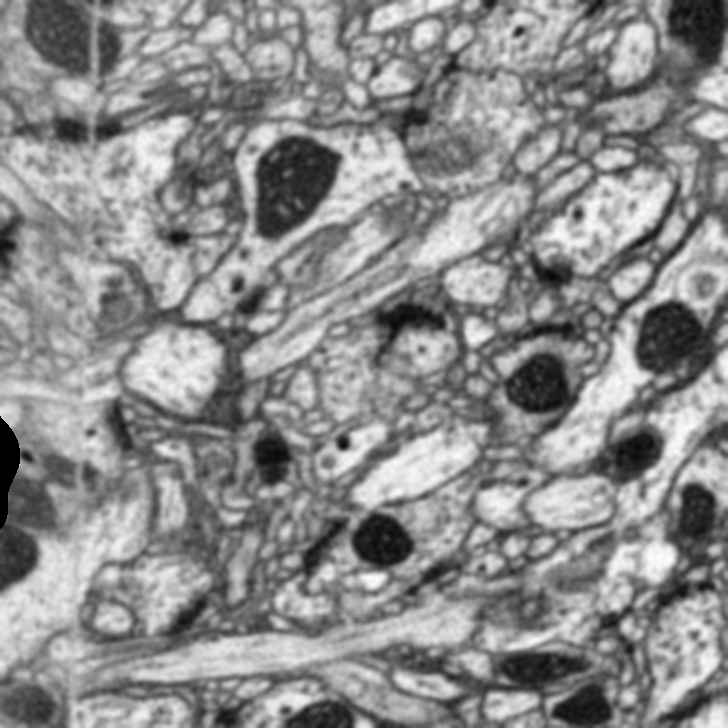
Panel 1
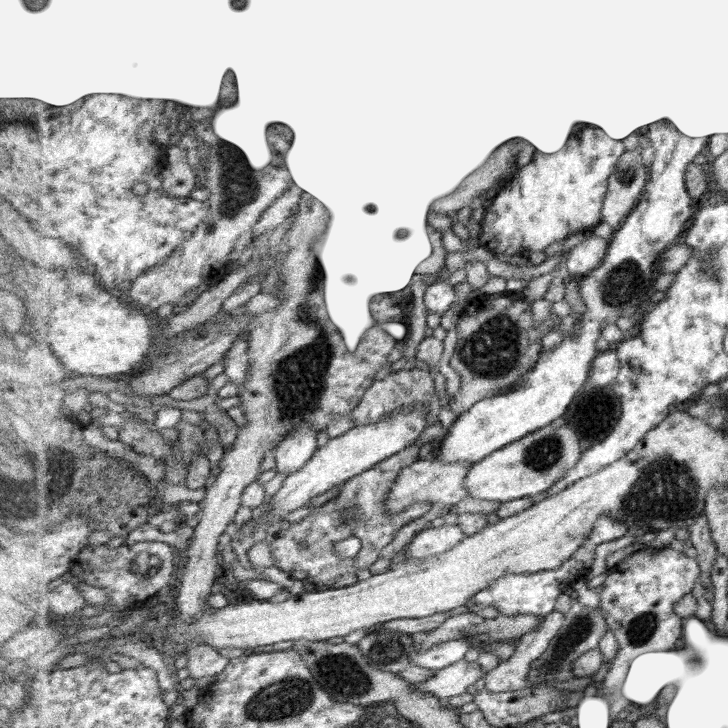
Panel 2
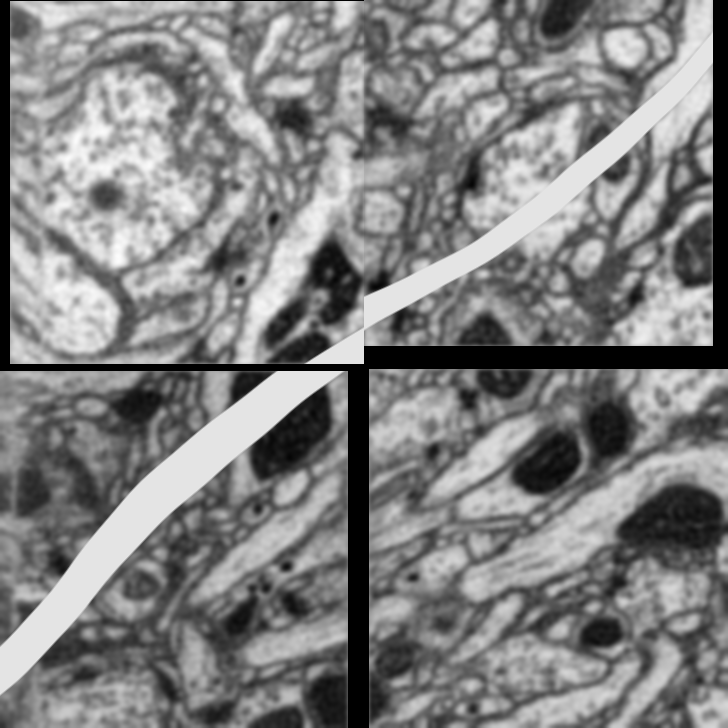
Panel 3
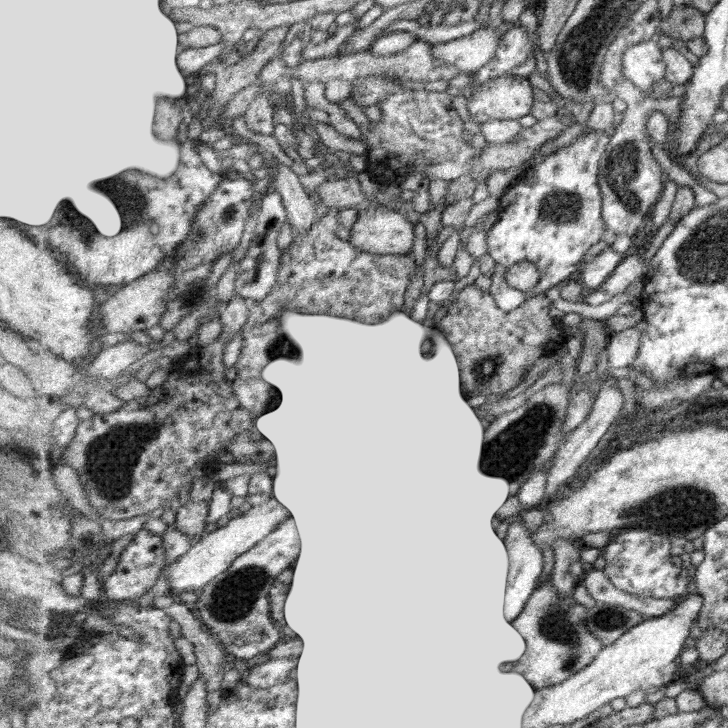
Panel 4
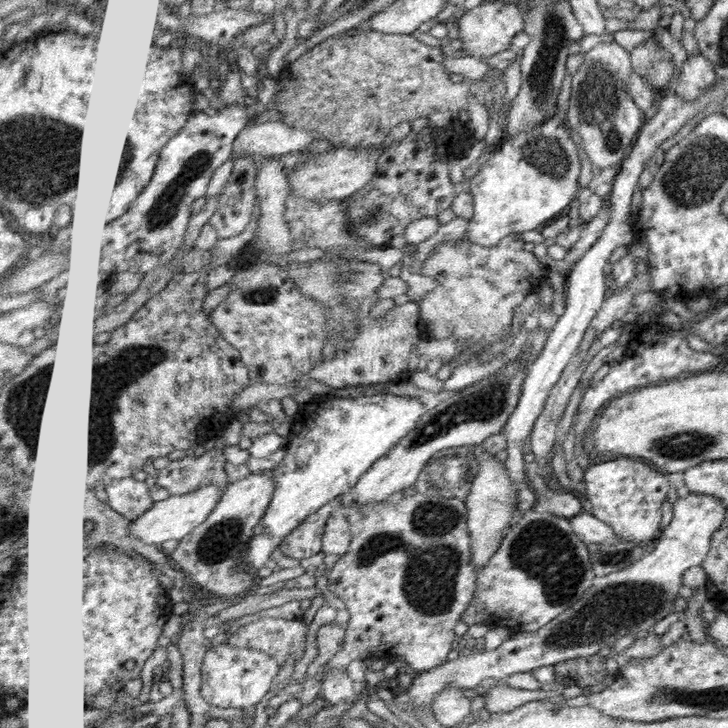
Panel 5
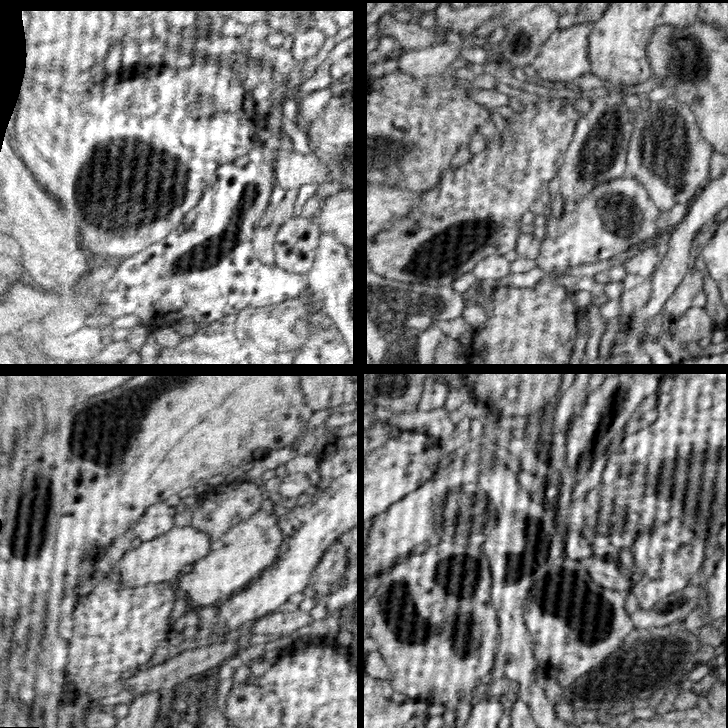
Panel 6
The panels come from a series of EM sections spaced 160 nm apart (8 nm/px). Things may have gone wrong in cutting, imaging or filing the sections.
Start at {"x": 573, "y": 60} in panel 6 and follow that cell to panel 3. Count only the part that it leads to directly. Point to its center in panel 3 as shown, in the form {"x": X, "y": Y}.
{"x": 455, "y": 90}

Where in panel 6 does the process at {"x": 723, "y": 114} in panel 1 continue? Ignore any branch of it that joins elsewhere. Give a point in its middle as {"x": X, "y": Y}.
{"x": 682, "y": 11}

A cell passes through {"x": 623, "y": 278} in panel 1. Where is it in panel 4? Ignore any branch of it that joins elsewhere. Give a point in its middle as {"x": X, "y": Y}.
{"x": 596, "y": 271}

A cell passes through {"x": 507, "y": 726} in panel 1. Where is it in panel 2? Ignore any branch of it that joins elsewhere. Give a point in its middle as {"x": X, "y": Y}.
{"x": 509, "y": 676}

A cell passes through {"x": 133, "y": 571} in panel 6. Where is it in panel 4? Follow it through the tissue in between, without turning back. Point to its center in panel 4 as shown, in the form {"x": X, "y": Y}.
{"x": 212, "y": 556}

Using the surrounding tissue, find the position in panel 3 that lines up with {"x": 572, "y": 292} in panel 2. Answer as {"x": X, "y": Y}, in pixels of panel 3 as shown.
{"x": 564, "y": 283}

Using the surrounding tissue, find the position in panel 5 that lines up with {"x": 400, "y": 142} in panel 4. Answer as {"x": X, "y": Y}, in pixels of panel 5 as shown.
{"x": 383, "y": 86}

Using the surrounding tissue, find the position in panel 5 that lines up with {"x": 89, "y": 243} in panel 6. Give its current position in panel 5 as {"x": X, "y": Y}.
{"x": 6, "y": 223}

